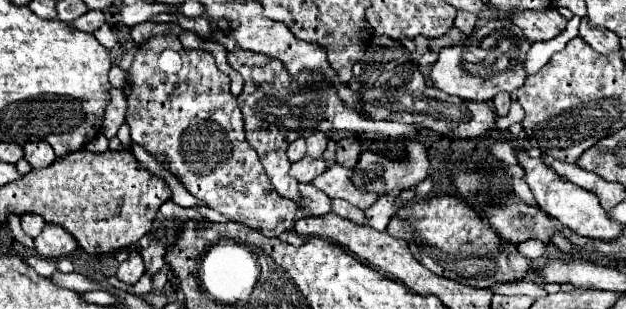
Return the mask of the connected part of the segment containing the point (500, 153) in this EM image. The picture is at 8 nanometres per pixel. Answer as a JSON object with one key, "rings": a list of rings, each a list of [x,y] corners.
{"rings":[[[497,142],[489,150],[491,150],[493,156],[497,156],[499,160],[503,160],[505,164],[519,164],[517,162],[517,150],[513,146],[509,146],[507,142]]]}

